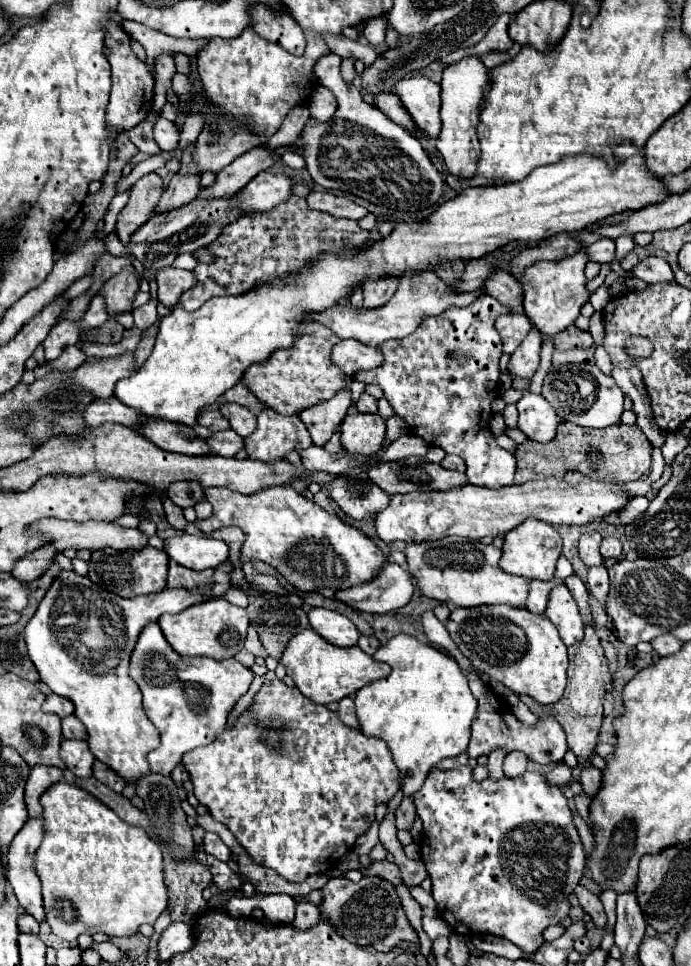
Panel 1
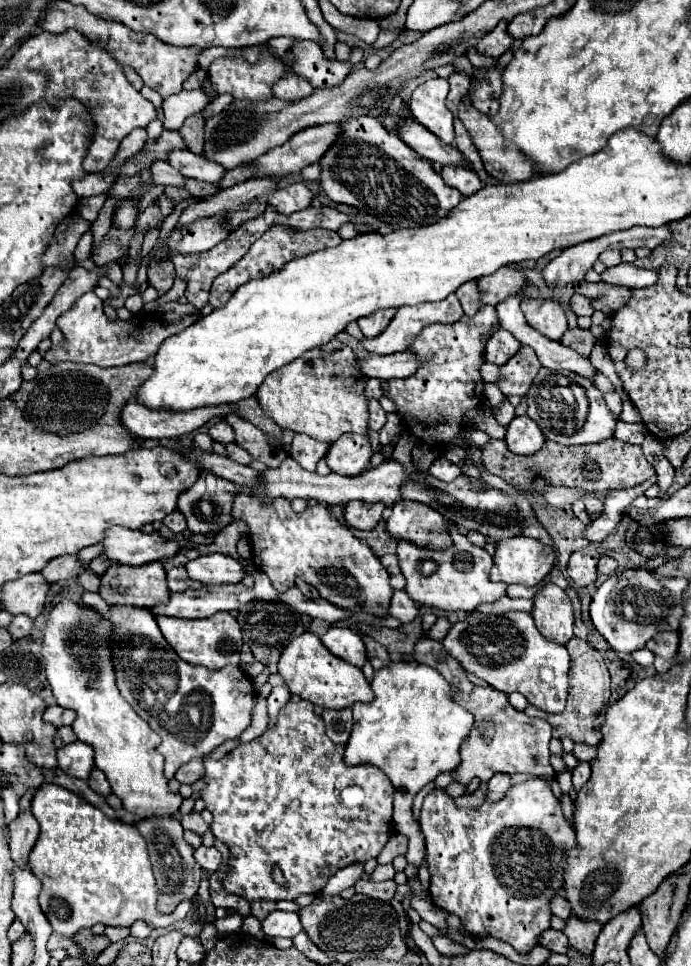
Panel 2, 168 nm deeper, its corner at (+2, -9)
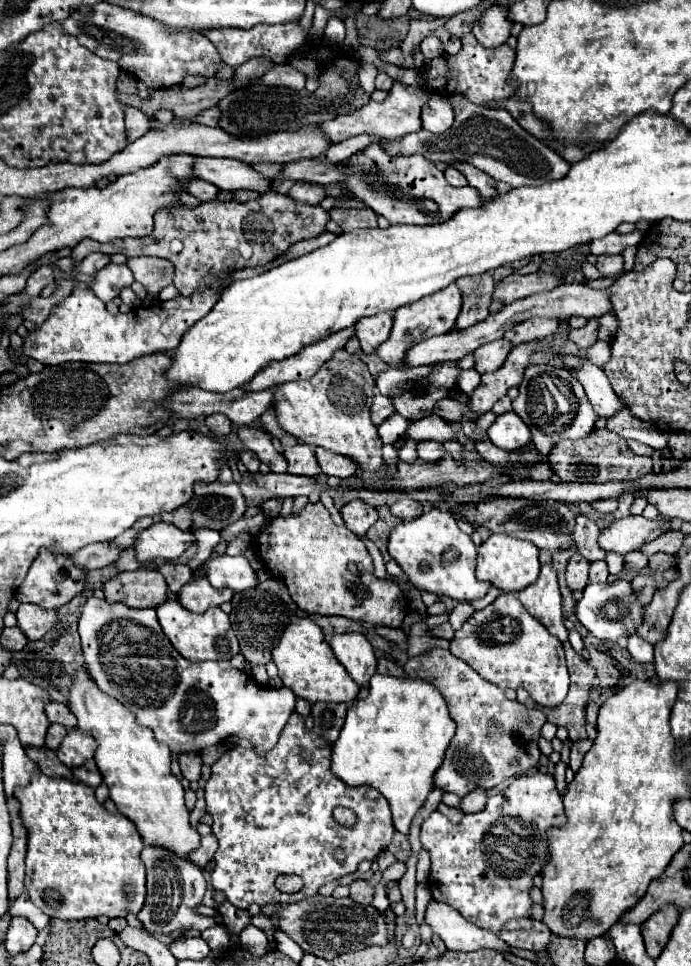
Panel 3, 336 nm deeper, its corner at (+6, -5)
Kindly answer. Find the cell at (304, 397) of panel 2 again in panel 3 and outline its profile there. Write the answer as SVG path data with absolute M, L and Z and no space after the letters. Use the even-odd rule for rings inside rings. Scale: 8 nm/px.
M341 349L311 377L311 381L283 383L275 387L275 413L279 425L305 445L329 449L333 453L349 457L353 463L357 463L359 469L375 473L383 465L383 441L379 439L377 427L369 417L373 391L375 381L367 365L357 355L349 355L345 349Z

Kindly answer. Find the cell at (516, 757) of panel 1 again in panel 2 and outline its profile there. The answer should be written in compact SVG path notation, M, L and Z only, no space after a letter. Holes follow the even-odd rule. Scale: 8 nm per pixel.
M497 773L489 779L489 793L487 793L487 799L491 801L499 801L505 797L505 793L509 791L511 787L511 775L507 773Z

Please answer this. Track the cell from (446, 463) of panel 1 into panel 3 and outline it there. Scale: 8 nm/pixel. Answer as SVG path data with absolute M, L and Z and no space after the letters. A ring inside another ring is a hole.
M419 441L417 455L423 461L439 461L445 455L445 449L443 449L443 443L439 441Z

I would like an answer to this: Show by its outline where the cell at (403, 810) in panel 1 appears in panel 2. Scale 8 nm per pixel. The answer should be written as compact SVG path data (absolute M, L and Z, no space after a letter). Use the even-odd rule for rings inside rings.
M395 833L393 839L387 841L385 849L379 853L377 861L379 861L379 863L391 863L393 857L397 857L397 855L405 855L405 851L407 851L407 837L401 835L401 833Z

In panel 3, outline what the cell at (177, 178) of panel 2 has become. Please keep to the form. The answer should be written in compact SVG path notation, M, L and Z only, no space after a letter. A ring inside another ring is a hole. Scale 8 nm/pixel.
M195 179L195 181L185 181L183 187L187 189L187 193L195 195L201 201L213 201L219 195L219 189L213 183L207 183L203 179Z

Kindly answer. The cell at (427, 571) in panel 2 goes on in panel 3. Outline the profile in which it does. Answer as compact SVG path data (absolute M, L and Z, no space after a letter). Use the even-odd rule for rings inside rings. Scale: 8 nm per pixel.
M431 507L421 517L395 525L389 535L389 555L421 591L431 591L439 597L447 595L457 601L473 601L491 589L489 583L475 577L475 543L457 527L455 517L449 511L441 511L441 507Z

